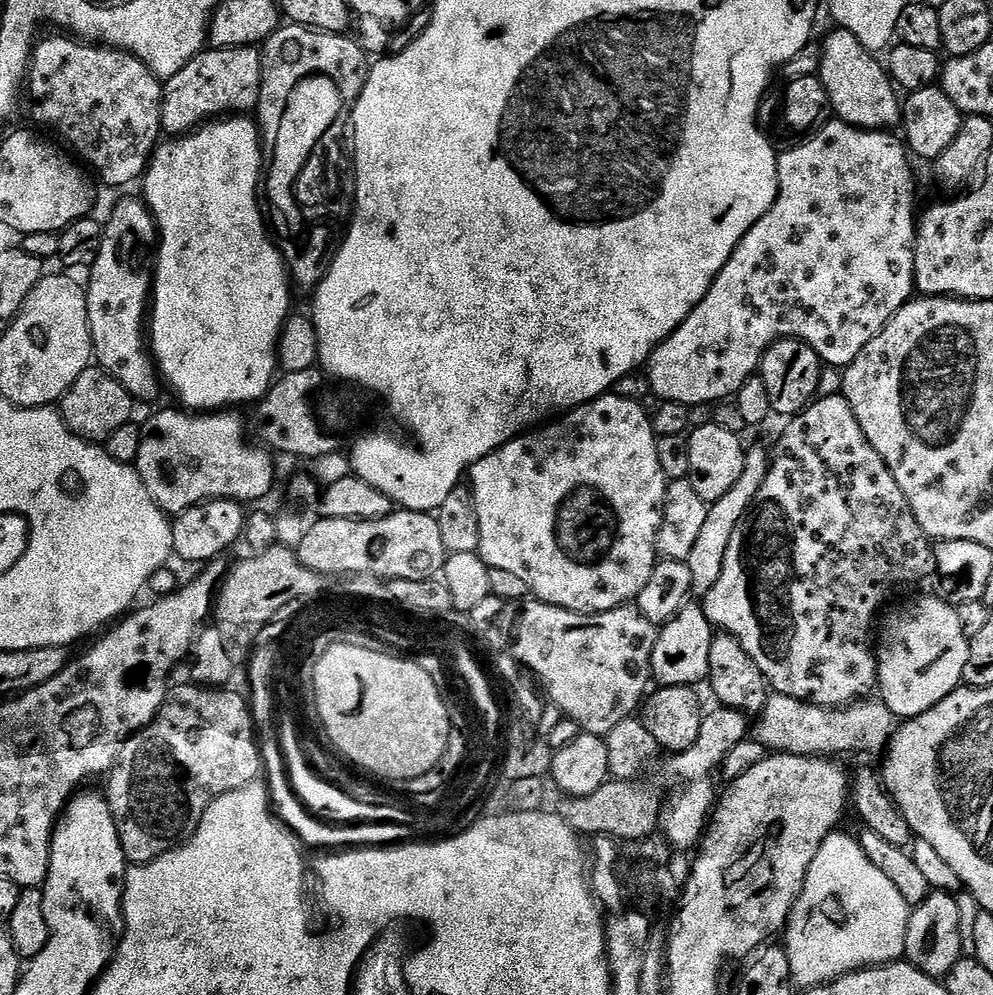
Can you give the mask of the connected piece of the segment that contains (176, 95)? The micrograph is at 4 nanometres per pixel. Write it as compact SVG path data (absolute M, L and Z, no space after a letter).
M259 47L212 48L198 53L178 74L163 81L161 129L169 137L183 138L196 131L201 124L225 114L255 113L260 101Z

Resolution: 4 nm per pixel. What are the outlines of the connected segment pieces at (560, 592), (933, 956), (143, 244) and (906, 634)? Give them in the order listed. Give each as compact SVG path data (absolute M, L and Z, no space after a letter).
M605 394L581 408L571 409L567 414L529 430L503 444L498 450L486 454L477 464L470 469L470 491L472 501L478 514L478 534L480 535L479 554L489 568L506 570L526 582L529 593L535 599L544 600L559 608L571 612L605 612L615 608L631 605L636 595L646 586L654 566L658 562L656 555L656 535L662 526L664 513L664 495L669 486L669 481L664 479L662 465L658 462L658 446L656 431L652 428L649 416L643 413L643 408L637 401L618 398L614 394Z
M929 891L922 903L915 905L908 913L904 956L907 963L922 970L927 976L947 978L950 970L962 959L960 952L964 940L960 937L960 908L956 905L957 897L951 892Z
M143 199L120 200L103 221L97 260L87 273L88 325L94 360L131 394L133 401L156 400L162 381L146 343L146 313L150 308L150 252L158 244L156 222Z
M933 598L920 600L917 604L908 604L885 618L876 661L878 696L898 718L920 716L961 687L968 661L970 636L969 633L964 633L964 624L956 612L959 611L945 600Z

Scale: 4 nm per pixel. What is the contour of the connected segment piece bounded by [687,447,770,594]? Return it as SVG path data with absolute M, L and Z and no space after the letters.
M749 447L744 454L744 465L738 482L734 482L733 489L727 494L722 494L708 509L706 522L702 531L694 542L694 551L690 553L687 564L692 571L693 593L703 594L711 590L720 581L722 562L726 562L726 550L730 546L730 538L734 538L734 530L751 513L752 503L762 490L762 482L766 482L766 474L770 463L769 449Z

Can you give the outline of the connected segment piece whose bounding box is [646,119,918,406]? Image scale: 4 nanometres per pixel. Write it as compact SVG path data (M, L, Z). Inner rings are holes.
M833 119L814 138L810 138L804 144L789 147L788 152L781 151L776 161L778 170L778 182L780 193L776 196L774 206L761 218L738 242L734 254L722 266L722 270L716 275L716 280L710 286L706 298L694 306L694 310L652 352L646 365L646 371L650 378L652 393L658 395L664 401L678 402L689 406L695 404L715 405L717 402L727 401L735 397L736 391L748 381L751 376L757 375L760 359L764 357L764 351L775 344L777 340L800 340L810 345L820 355L825 365L833 364L837 370L843 370L862 354L866 342L873 340L879 332L890 322L894 313L909 300L913 299L916 287L916 225L918 223L918 208L916 212L916 180L912 177L912 168L908 165L910 153L905 141L899 135L888 130L869 130L867 128L855 128L852 124L845 124L843 120Z

